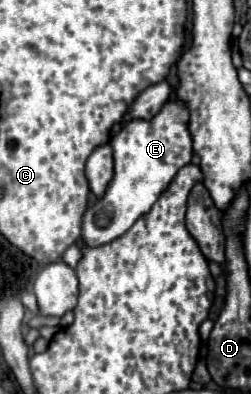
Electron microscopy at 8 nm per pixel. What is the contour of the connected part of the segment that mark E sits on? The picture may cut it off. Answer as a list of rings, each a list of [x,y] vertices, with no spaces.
[[[171,100],[155,118],[129,122],[117,138],[111,140],[115,170],[105,194],[83,214],[81,240],[85,246],[97,248],[127,232],[141,214],[151,210],[153,202],[161,196],[161,190],[173,180],[173,174],[191,162],[193,150],[185,122],[189,122],[189,110],[185,110],[183,102]]]

